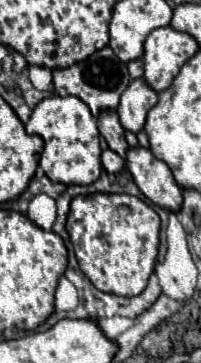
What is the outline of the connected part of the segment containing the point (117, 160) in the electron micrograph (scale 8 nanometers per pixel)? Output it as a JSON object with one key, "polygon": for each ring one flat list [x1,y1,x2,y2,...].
{"polygon":[[111,149,103,151,101,163,103,163,103,167,105,167,105,171,107,171,107,173,117,173,117,171,121,171,121,167,125,165,125,161,123,161,117,153,113,153]]}

